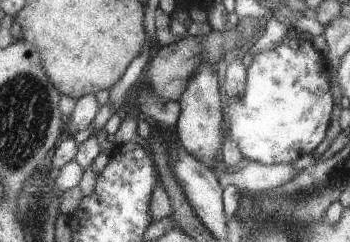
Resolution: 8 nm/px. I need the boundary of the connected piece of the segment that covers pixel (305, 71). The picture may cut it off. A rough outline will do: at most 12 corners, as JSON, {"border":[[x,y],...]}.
{"border":[[295,38],[252,56],[226,140],[262,165],[323,140],[321,56]]}

